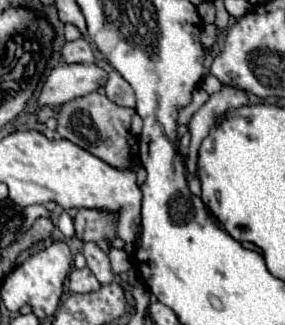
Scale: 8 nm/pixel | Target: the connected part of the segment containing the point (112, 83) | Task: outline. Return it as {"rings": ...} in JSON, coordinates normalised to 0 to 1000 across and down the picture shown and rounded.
{"rings":[[[344,182],[337,200],[358,206],[358,212],[372,212],[372,225],[379,225],[379,249],[372,249],[372,268],[365,268],[372,274],[372,298],[386,311],[400,311],[407,323],[421,323],[421,329],[470,329],[470,280],[428,243],[428,231],[407,225],[400,206],[386,194],[358,188],[358,182]]]}

